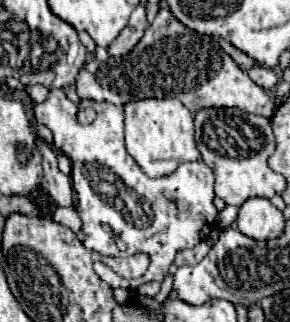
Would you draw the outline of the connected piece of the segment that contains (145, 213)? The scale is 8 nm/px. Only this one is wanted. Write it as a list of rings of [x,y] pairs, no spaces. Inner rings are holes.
[[[51,90],[49,98],[43,104],[35,104],[35,120],[39,124],[45,124],[51,132],[53,132],[53,146],[63,152],[69,160],[71,160],[71,182],[73,182],[73,190],[77,194],[77,212],[83,220],[83,234],[85,234],[85,248],[97,252],[97,254],[105,254],[105,256],[129,256],[129,254],[137,254],[137,252],[145,252],[149,254],[149,270],[143,278],[139,280],[125,280],[121,276],[117,276],[113,270],[109,270],[105,264],[95,262],[93,270],[97,272],[97,276],[101,280],[105,280],[111,288],[137,288],[149,280],[159,280],[163,282],[169,266],[175,260],[175,254],[179,250],[185,248],[193,248],[195,244],[199,244],[201,240],[205,240],[211,230],[217,224],[217,208],[213,204],[213,172],[209,170],[209,166],[205,166],[203,160],[197,162],[185,162],[181,164],[173,174],[163,176],[159,180],[151,180],[149,176],[145,176],[145,172],[137,166],[137,162],[127,154],[125,150],[125,136],[123,136],[123,108],[109,104],[109,102],[93,102],[93,100],[81,100],[81,104],[73,104],[63,90]],[[83,108],[93,108],[97,118],[95,122],[83,126],[81,122],[77,122],[77,112]],[[119,182],[125,184],[125,192],[129,196],[129,200],[121,200],[119,198]],[[115,240],[121,240],[125,246],[117,246]]]

